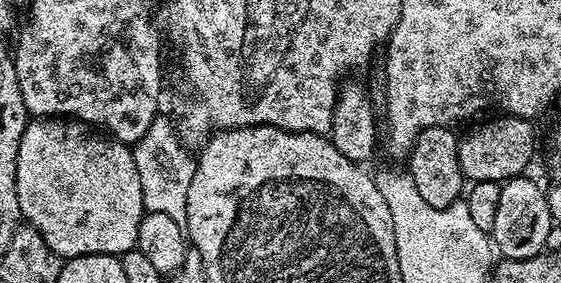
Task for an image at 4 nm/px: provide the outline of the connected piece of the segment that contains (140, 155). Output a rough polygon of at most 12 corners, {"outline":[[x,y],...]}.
{"outline":[[159,114],[132,149],[145,211],[185,225],[196,160]]}

